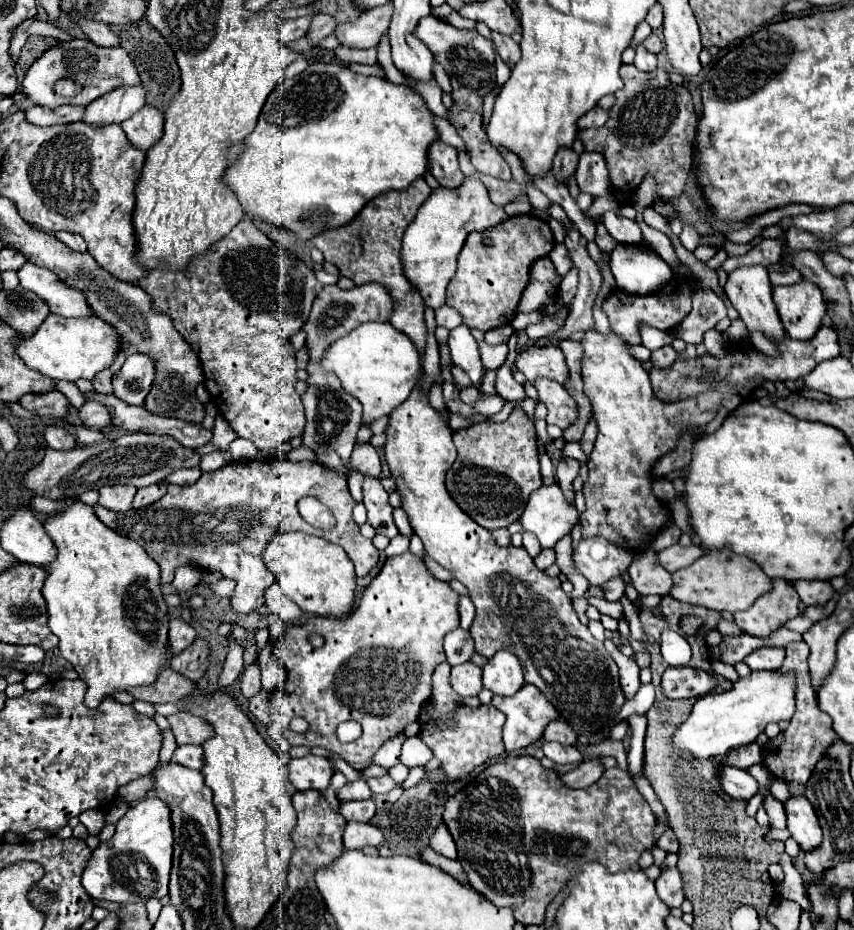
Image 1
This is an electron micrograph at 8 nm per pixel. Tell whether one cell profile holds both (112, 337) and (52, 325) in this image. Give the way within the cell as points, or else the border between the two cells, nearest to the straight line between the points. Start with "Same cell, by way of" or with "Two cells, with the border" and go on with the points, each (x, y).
Same cell, by way of (90, 350), (67, 341)

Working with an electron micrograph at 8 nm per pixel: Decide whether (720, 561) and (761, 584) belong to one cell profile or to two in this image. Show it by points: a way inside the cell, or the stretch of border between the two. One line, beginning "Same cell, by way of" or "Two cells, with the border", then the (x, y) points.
Same cell, by way of (741, 579)

